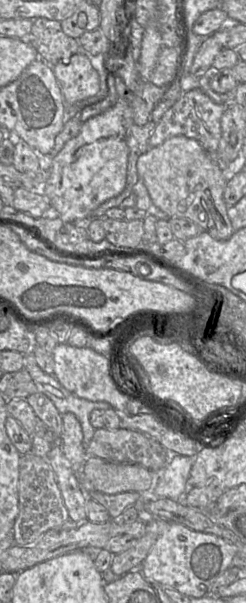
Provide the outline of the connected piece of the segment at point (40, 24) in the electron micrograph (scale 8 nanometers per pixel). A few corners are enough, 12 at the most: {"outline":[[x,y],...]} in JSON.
{"outline":[[33,20],[28,40],[50,66],[82,51],[56,20]]}

